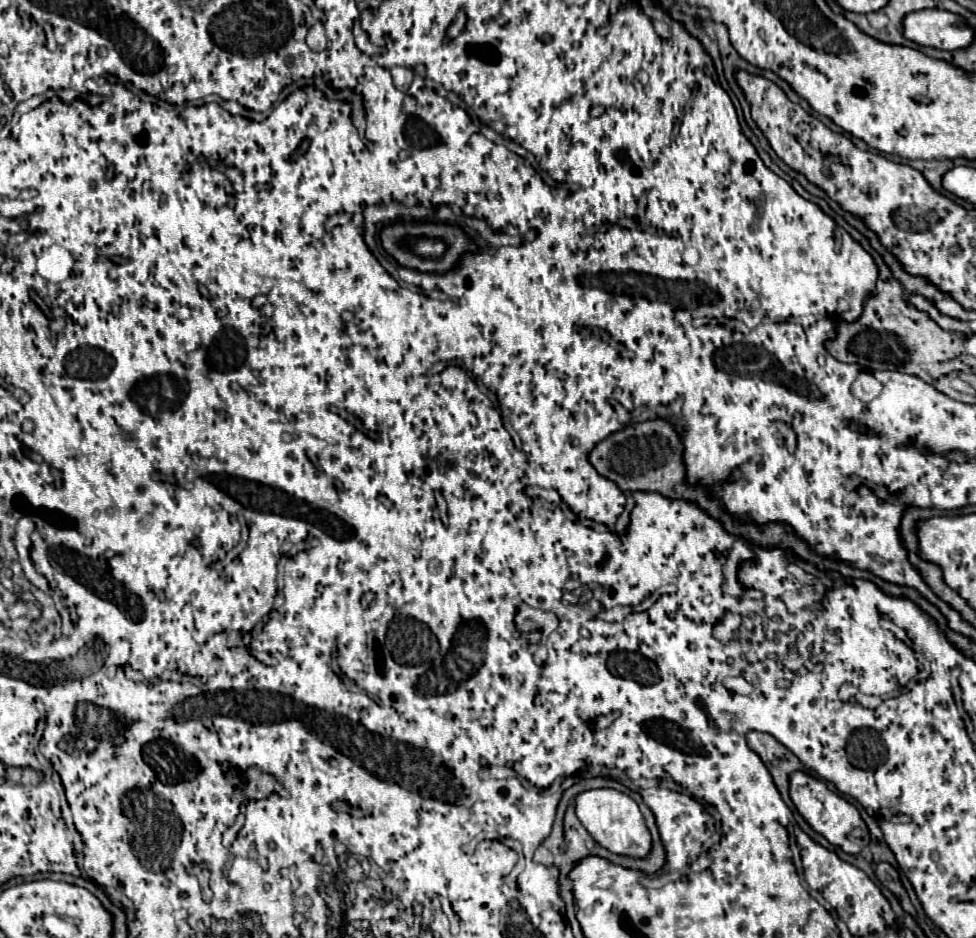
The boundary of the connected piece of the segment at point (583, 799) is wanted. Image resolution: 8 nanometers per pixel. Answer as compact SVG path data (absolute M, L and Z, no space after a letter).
M599 788L599 790L583 792L577 796L575 812L581 824L595 838L595 842L605 846L609 852L631 856L631 858L645 858L651 852L649 828L645 826L645 820L639 812L637 802L629 798L627 794L621 794L613 788Z

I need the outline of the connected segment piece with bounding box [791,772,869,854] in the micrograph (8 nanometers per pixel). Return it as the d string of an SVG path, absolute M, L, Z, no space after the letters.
M797 772L797 774L793 774L791 794L793 794L793 804L801 812L801 816L811 824L811 828L815 832L823 834L833 846L839 846L847 854L859 854L869 844L869 830L867 830L859 810L853 808L847 800L843 800L835 792L831 792L825 786L825 782L817 780L805 772Z

